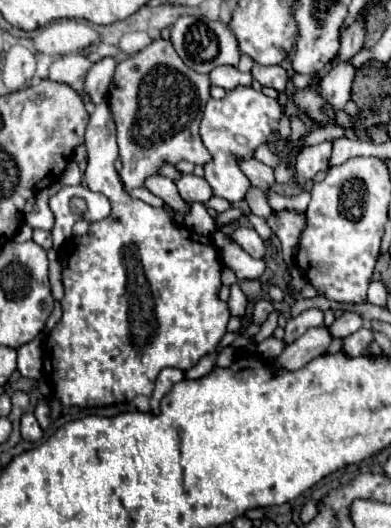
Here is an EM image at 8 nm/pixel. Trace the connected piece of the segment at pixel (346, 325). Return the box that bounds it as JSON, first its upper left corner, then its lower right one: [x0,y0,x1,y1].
[329,312,361,338]

